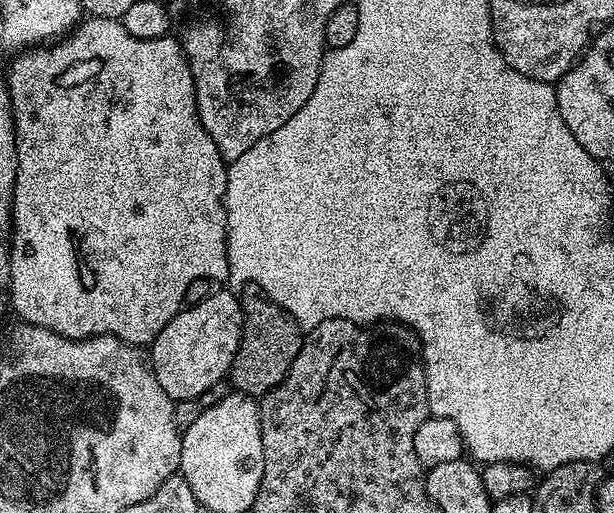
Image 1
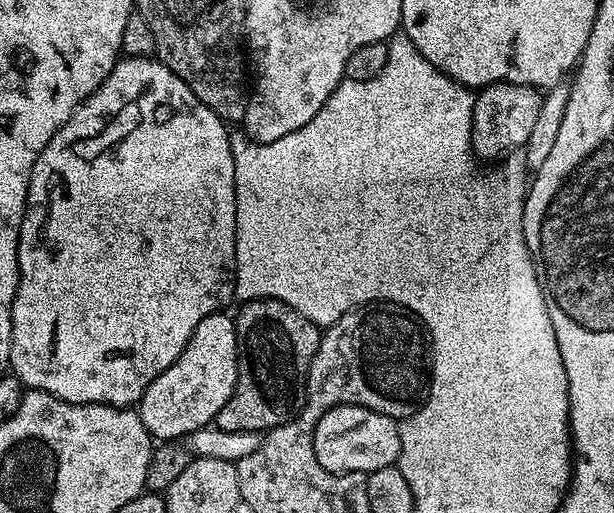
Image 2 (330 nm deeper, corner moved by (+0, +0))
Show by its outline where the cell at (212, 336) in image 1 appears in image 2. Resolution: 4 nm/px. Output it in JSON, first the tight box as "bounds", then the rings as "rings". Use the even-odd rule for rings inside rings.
{"bounds":[138,310,238,442],"rings":[[[221,310],[202,318],[190,334],[190,342],[178,358],[142,394],[138,411],[146,430],[157,441],[176,442],[199,428],[209,427],[236,393],[238,382],[238,334],[236,321]]]}

